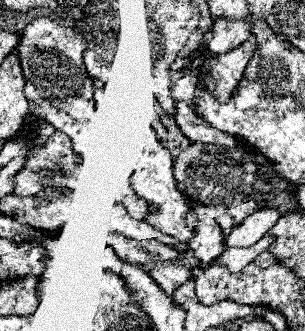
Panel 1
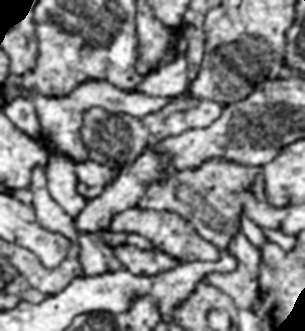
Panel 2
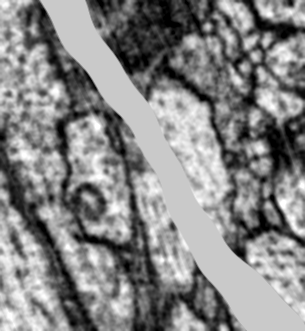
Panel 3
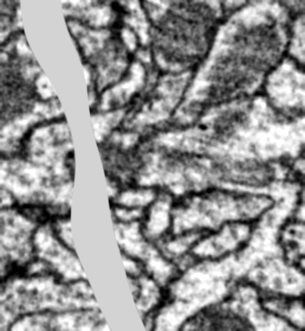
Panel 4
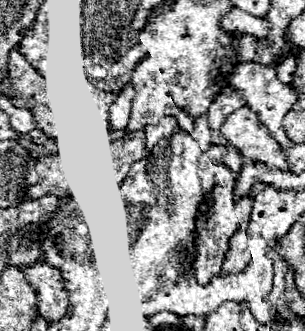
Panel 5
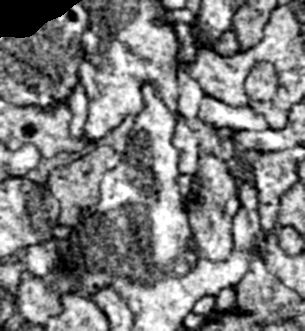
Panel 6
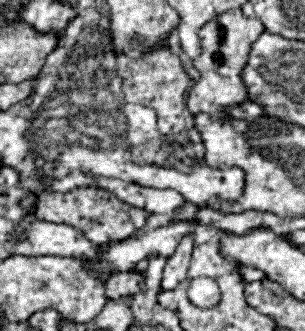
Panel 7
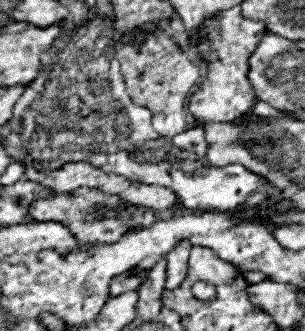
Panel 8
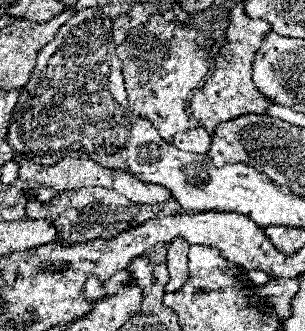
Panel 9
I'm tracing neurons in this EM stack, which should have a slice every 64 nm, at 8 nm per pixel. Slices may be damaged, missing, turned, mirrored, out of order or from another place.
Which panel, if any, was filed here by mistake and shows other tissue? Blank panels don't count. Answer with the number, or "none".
3

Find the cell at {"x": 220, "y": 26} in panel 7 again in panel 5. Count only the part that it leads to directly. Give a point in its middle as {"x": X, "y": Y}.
{"x": 29, "y": 89}

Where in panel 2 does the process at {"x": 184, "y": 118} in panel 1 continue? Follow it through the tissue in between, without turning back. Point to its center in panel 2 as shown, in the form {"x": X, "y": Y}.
{"x": 60, "y": 118}

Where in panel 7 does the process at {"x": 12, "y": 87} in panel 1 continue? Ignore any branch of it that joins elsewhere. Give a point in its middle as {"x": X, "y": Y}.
{"x": 5, "y": 96}

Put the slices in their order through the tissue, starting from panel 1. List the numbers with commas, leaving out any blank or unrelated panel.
1, 2, 4, 5, 6, 7, 8, 9

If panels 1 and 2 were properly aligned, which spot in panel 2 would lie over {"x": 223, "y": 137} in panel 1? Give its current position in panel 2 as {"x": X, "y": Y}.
{"x": 119, "y": 99}

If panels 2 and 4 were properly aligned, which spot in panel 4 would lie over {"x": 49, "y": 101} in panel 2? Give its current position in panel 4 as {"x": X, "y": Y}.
{"x": 15, "y": 172}

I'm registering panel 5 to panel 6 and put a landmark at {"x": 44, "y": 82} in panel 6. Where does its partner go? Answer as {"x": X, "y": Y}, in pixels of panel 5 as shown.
{"x": 100, "y": 55}

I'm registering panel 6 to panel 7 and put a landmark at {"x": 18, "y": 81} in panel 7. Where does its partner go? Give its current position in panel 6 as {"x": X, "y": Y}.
{"x": 105, "y": 317}

